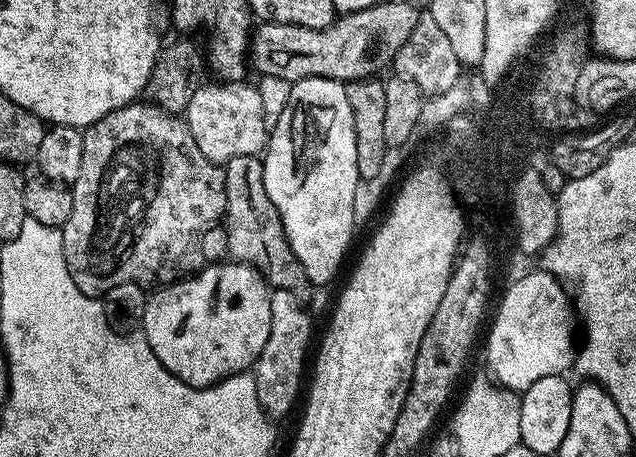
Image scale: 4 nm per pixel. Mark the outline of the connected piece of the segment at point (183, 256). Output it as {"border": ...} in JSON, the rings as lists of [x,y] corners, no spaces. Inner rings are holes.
{"border":[[[134,102],[128,104],[126,108],[115,110],[107,114],[99,122],[89,125],[84,129],[83,138],[83,166],[79,169],[79,178],[71,185],[73,193],[73,205],[71,206],[71,218],[67,218],[64,228],[61,229],[63,238],[63,258],[75,286],[83,294],[94,298],[104,297],[115,286],[123,282],[135,282],[142,286],[164,286],[166,284],[175,284],[187,276],[194,275],[202,267],[201,259],[201,236],[212,226],[218,223],[225,215],[225,203],[227,194],[225,193],[225,169],[220,164],[213,163],[199,150],[195,138],[191,138],[191,130],[185,124],[180,115],[165,112],[155,104],[148,102]],[[150,188],[153,191],[153,197],[149,200],[149,205],[145,208],[145,217],[141,220],[141,229],[137,232],[137,237],[133,240],[133,192],[145,192]]]}

